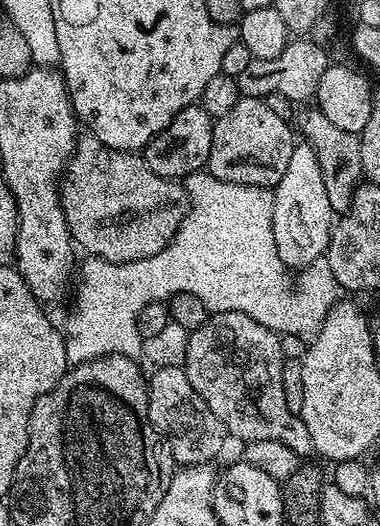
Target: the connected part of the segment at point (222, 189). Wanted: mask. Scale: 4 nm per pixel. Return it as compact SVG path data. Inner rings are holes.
M206 169L189 175L184 181L184 186L186 188L186 196L190 199L190 206L184 221L180 225L180 229L174 234L174 240L170 242L168 247L160 249L160 253L156 253L152 257L144 257L140 261L132 261L131 263L109 263L103 259L95 259L93 257L83 258L83 263L81 260L80 275L82 271L82 284L78 287L78 305L75 307L74 312L71 313L66 327L64 326L67 364L87 363L105 355L137 356L140 351L140 340L138 338L138 330L136 329L136 317L140 313L140 309L144 309L144 305L149 303L160 303L169 300L170 296L176 293L196 293L200 297L200 301L204 301L207 312L235 311L236 313L245 313L248 317L252 317L252 321L260 321L260 325L264 325L269 331L273 331L279 336L294 335L294 295L290 295L292 275L282 263L276 249L276 237L272 229L273 194L269 190L253 187L252 185L236 185L228 181L220 181L216 177L212 177L209 170Z

